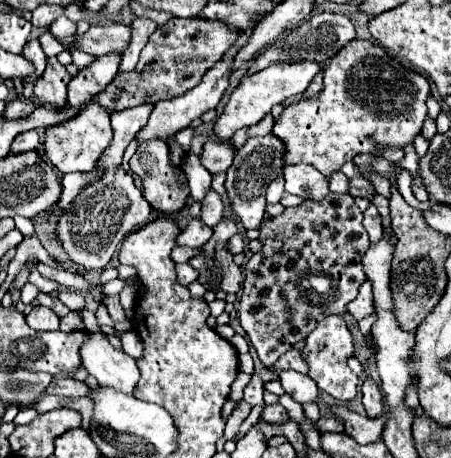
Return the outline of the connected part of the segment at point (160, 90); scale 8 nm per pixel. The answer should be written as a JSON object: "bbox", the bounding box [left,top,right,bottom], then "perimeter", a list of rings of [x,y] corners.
{"bbox":[92,18,240,110],"perimeter":[[[172,18],[162,24],[150,36],[146,48],[140,52],[140,60],[134,70],[120,72],[104,92],[96,94],[92,100],[104,104],[108,110],[126,110],[146,102],[172,100],[194,88],[204,72],[216,64],[224,52],[234,44],[240,32],[232,32],[222,22],[210,22],[200,18]]]}

